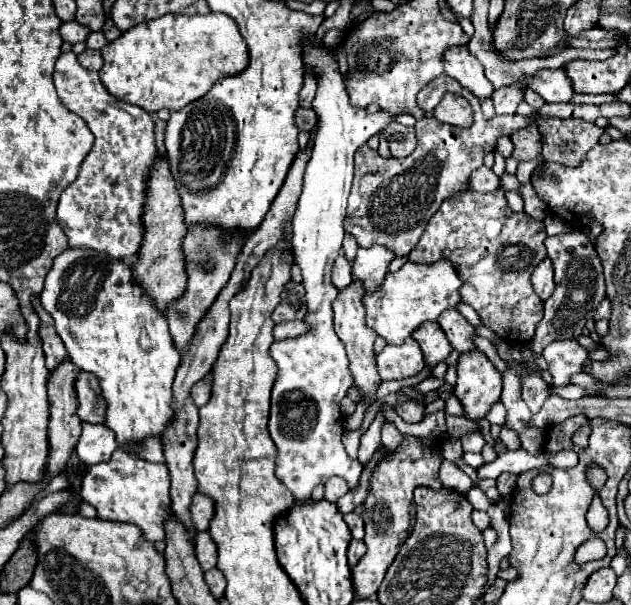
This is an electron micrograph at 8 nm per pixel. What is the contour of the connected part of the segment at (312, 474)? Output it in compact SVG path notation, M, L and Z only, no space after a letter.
M315 35L303 39L303 63L305 71L311 71L317 79L317 93L313 99L313 109L317 111L319 125L313 137L313 151L305 171L303 193L297 203L297 211L291 219L293 225L293 251L297 265L303 273L303 287L307 291L307 323L311 331L307 335L273 341L271 357L277 365L277 379L273 383L271 395L271 419L269 433L277 447L277 469L275 475L293 493L297 503L311 499L313 489L319 483L327 483L333 475L347 481L349 489L359 487L361 463L349 459L341 443L343 417L339 401L347 395L353 385L353 375L349 371L349 359L345 345L339 341L333 329L333 309L331 303L337 295L337 287L331 285L331 267L339 255L343 241L343 219L347 197L353 181L353 155L367 143L369 137L377 135L385 121L397 121L401 125L415 125L415 117L409 113L367 113L366 109L353 107L339 73L337 59L331 49L317 45Z

